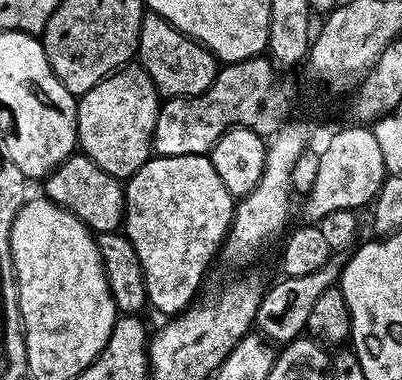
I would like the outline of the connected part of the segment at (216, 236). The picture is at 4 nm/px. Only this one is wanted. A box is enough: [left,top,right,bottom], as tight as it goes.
[122,153,234,315]

